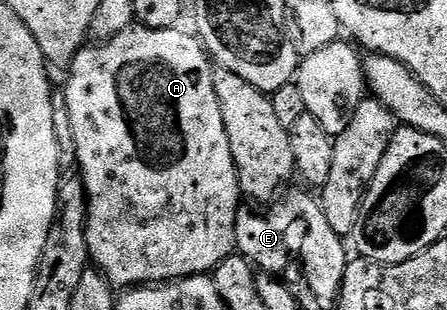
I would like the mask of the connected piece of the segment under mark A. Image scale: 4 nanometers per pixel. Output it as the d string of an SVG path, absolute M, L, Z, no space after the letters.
M134 26L123 30L123 34L119 34L115 38L98 43L97 48L86 46L81 49L81 52L73 59L73 65L67 69L69 76L63 85L65 93L65 101L67 102L67 114L71 114L71 134L75 134L75 150L77 151L77 165L79 169L79 179L85 186L85 197L89 203L89 213L87 214L87 230L85 237L87 238L87 246L89 247L89 259L99 269L102 276L113 285L117 290L128 290L138 286L152 286L155 284L163 284L170 280L182 280L188 276L203 276L212 273L214 268L225 261L229 256L234 255L236 249L236 218L238 209L242 207L243 193L239 182L237 181L237 171L235 170L235 162L231 158L231 142L227 142L227 126L223 126L223 110L219 110L219 97L215 94L215 78L213 77L214 61L211 59L208 52L205 50L205 45L201 43L196 35L181 32L180 27L176 28L142 28Z

